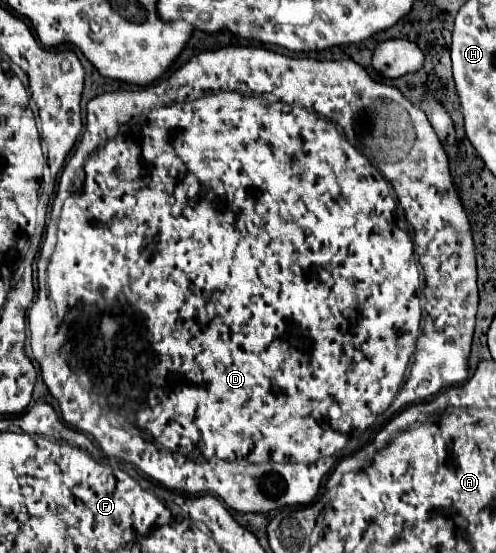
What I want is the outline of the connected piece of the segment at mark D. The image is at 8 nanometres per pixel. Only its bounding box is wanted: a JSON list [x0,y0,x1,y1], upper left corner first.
[28,46,478,514]

